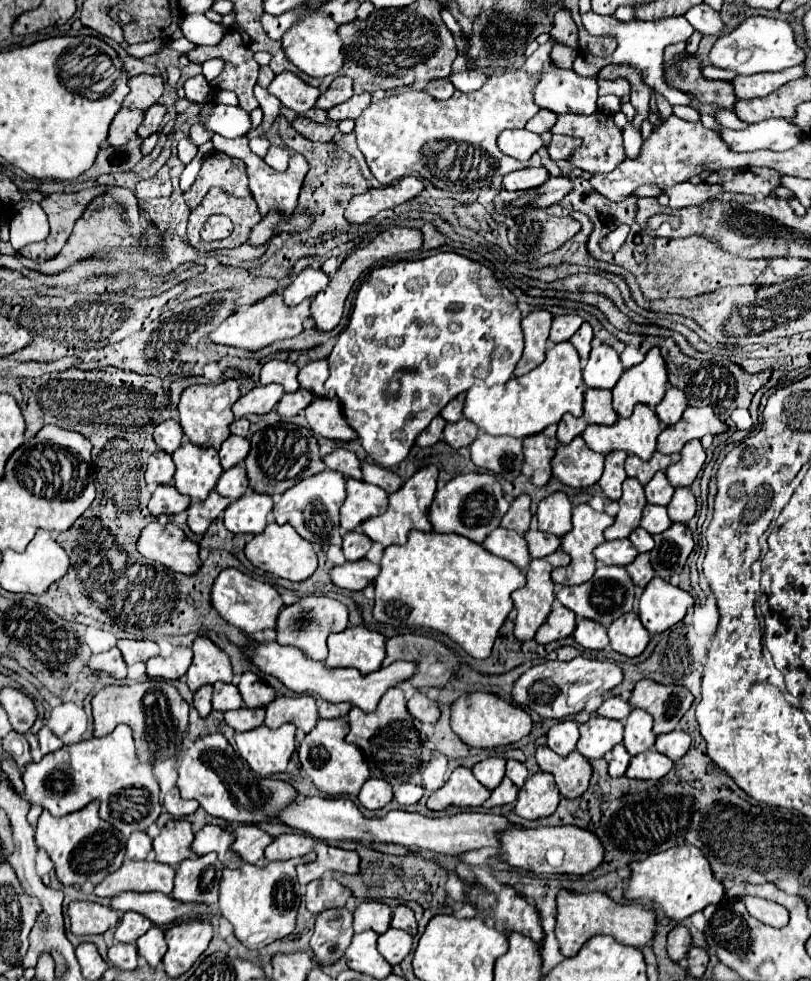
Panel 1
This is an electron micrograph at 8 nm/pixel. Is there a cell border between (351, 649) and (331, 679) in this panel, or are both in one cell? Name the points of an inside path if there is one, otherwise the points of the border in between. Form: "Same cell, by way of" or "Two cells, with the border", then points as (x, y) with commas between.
Two cells, with the border (326, 661), (326, 665), (329, 668), (357, 668), (357, 670), (360, 670), (363, 674), (374, 672), (375, 670), (379, 670), (379, 668), (382, 667)

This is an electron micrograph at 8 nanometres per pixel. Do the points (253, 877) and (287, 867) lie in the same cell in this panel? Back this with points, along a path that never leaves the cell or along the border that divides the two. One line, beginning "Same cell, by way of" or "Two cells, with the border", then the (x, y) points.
Same cell, by way of (270, 877)

